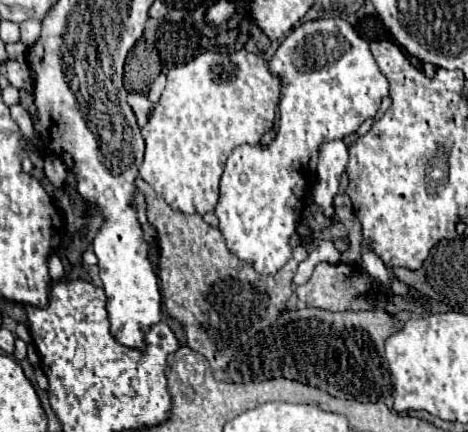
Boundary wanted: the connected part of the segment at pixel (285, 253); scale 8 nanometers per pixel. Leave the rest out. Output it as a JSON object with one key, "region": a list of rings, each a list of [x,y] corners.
{"region":[[[315,19],[295,27],[271,57],[269,73],[281,79],[279,131],[269,145],[241,145],[231,153],[221,175],[219,201],[215,207],[219,231],[227,241],[227,249],[237,259],[251,263],[255,271],[263,275],[275,275],[291,259],[289,239],[297,231],[305,197],[317,179],[319,147],[325,141],[343,139],[345,135],[355,133],[365,119],[377,115],[383,97],[389,95],[389,83],[381,75],[369,51],[369,43],[343,19]]]}

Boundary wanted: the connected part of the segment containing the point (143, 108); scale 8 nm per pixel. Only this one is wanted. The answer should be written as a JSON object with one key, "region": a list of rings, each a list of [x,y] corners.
{"region":[[[129,95],[129,107],[133,109],[135,117],[137,117],[137,125],[143,127],[151,115],[151,103],[145,95]]]}

